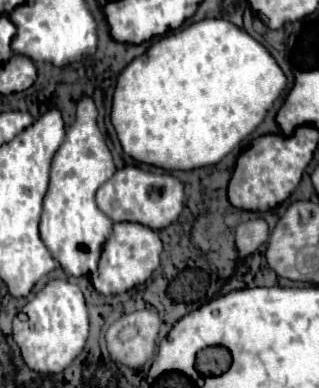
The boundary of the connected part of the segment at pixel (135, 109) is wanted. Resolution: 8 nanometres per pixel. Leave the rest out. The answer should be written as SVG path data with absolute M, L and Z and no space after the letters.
M206 18L156 40L118 76L112 124L128 156L164 170L194 170L220 162L264 120L286 86L286 76L270 52L242 28L222 18Z

